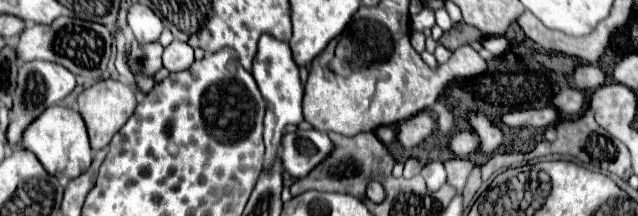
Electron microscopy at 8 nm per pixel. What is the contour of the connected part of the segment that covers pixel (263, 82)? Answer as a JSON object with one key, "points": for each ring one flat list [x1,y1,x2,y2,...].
{"points":[[264,34,258,42,258,54,254,58,254,70,252,76,264,96,266,102,266,118,264,118,264,144,266,144,266,162,264,168,270,168,272,162,278,156,278,144,284,136,284,128,288,124,292,124,292,120,304,120,302,114,302,96,304,96,304,88,300,82,300,74,298,74,298,66,292,60,288,42,278,42,276,38]]}

